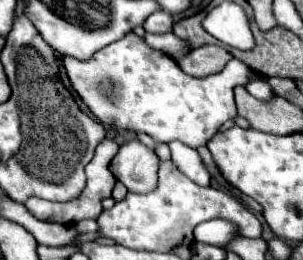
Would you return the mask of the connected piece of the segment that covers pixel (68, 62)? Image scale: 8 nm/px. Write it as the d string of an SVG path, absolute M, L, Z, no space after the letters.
M134 32L126 34L124 38L108 44L106 48L98 50L90 60L76 60L72 56L62 56L62 64L66 68L68 80L76 94L82 98L82 102L90 108L90 112L104 124L104 126L114 126L116 130L130 130L130 132L144 132L152 136L156 142L172 142L180 140L190 148L204 146L216 130L226 122L236 116L236 106L234 106L234 86L246 84L248 76L252 70L242 64L240 60L232 58L222 72L204 76L204 78L194 78L184 74L176 60L168 58L160 50L154 50L146 46L144 38L136 36Z

